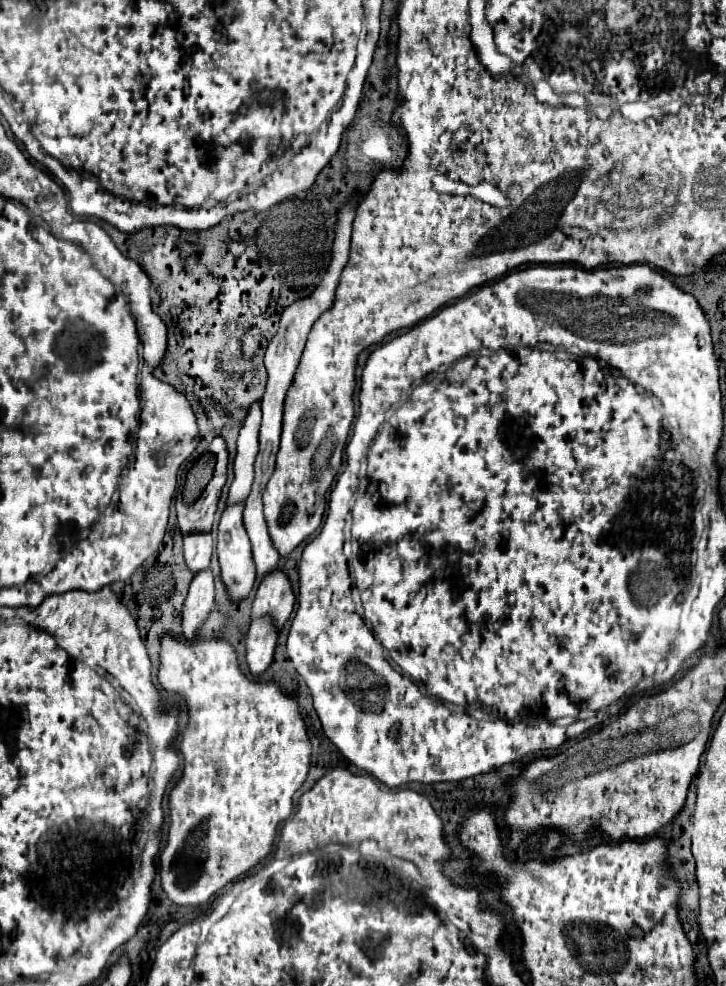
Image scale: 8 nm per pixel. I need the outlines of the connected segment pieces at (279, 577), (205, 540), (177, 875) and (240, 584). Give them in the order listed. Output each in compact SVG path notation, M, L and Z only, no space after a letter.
M273 571L273 575L267 575L257 589L251 619L269 617L275 629L281 631L293 611L293 603L295 595L291 591L289 579L281 571Z
M185 535L185 563L193 573L199 573L209 567L209 559L213 553L211 535Z
M165 637L159 683L165 691L183 689L189 707L189 725L177 747L183 755L184 770L169 793L169 843L161 853L161 885L173 903L201 905L271 851L275 829L281 819L291 815L293 795L309 773L311 743L299 705L275 683L247 679L237 665L233 647L221 639L181 643Z
M241 505L227 507L219 521L217 533L217 557L221 567L221 579L233 603L243 601L255 583L253 557L249 555L249 537L241 523Z

